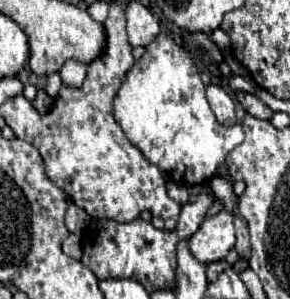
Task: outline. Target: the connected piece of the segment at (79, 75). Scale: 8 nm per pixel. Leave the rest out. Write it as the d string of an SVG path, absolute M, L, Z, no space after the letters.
M67 61L61 71L59 71L61 79L63 79L63 85L65 87L75 87L79 89L87 77L87 67L79 61Z

